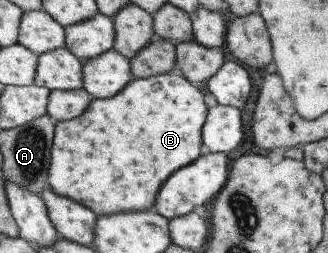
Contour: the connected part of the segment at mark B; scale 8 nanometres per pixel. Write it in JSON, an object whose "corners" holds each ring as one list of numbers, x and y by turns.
{"corners":[[173,67,167,73,154,75,146,78,131,78,129,83,123,87,117,95,108,98,92,98,87,104,85,111,70,120,61,120,55,123,52,142,49,151,47,183,48,186,60,196,67,196,69,199,75,200,82,206,88,207,96,216,109,215,119,212,143,211,149,209,153,205,155,199,155,191,159,189,159,185,163,183,163,179,167,175,171,175,175,169,183,167,195,161,199,155,199,147,201,147,202,139,199,137,200,131,206,116,208,108,205,106,202,97,201,86,188,82,179,71]]}

